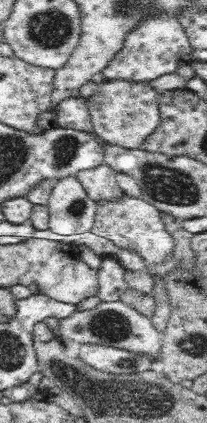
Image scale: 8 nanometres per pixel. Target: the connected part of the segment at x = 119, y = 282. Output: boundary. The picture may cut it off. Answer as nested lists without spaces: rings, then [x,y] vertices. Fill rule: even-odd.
[[[115,255],[101,256],[98,270],[100,289],[97,297],[100,301],[118,301],[126,290],[130,290],[128,282],[125,280],[125,273],[129,270],[124,267],[119,257]]]

